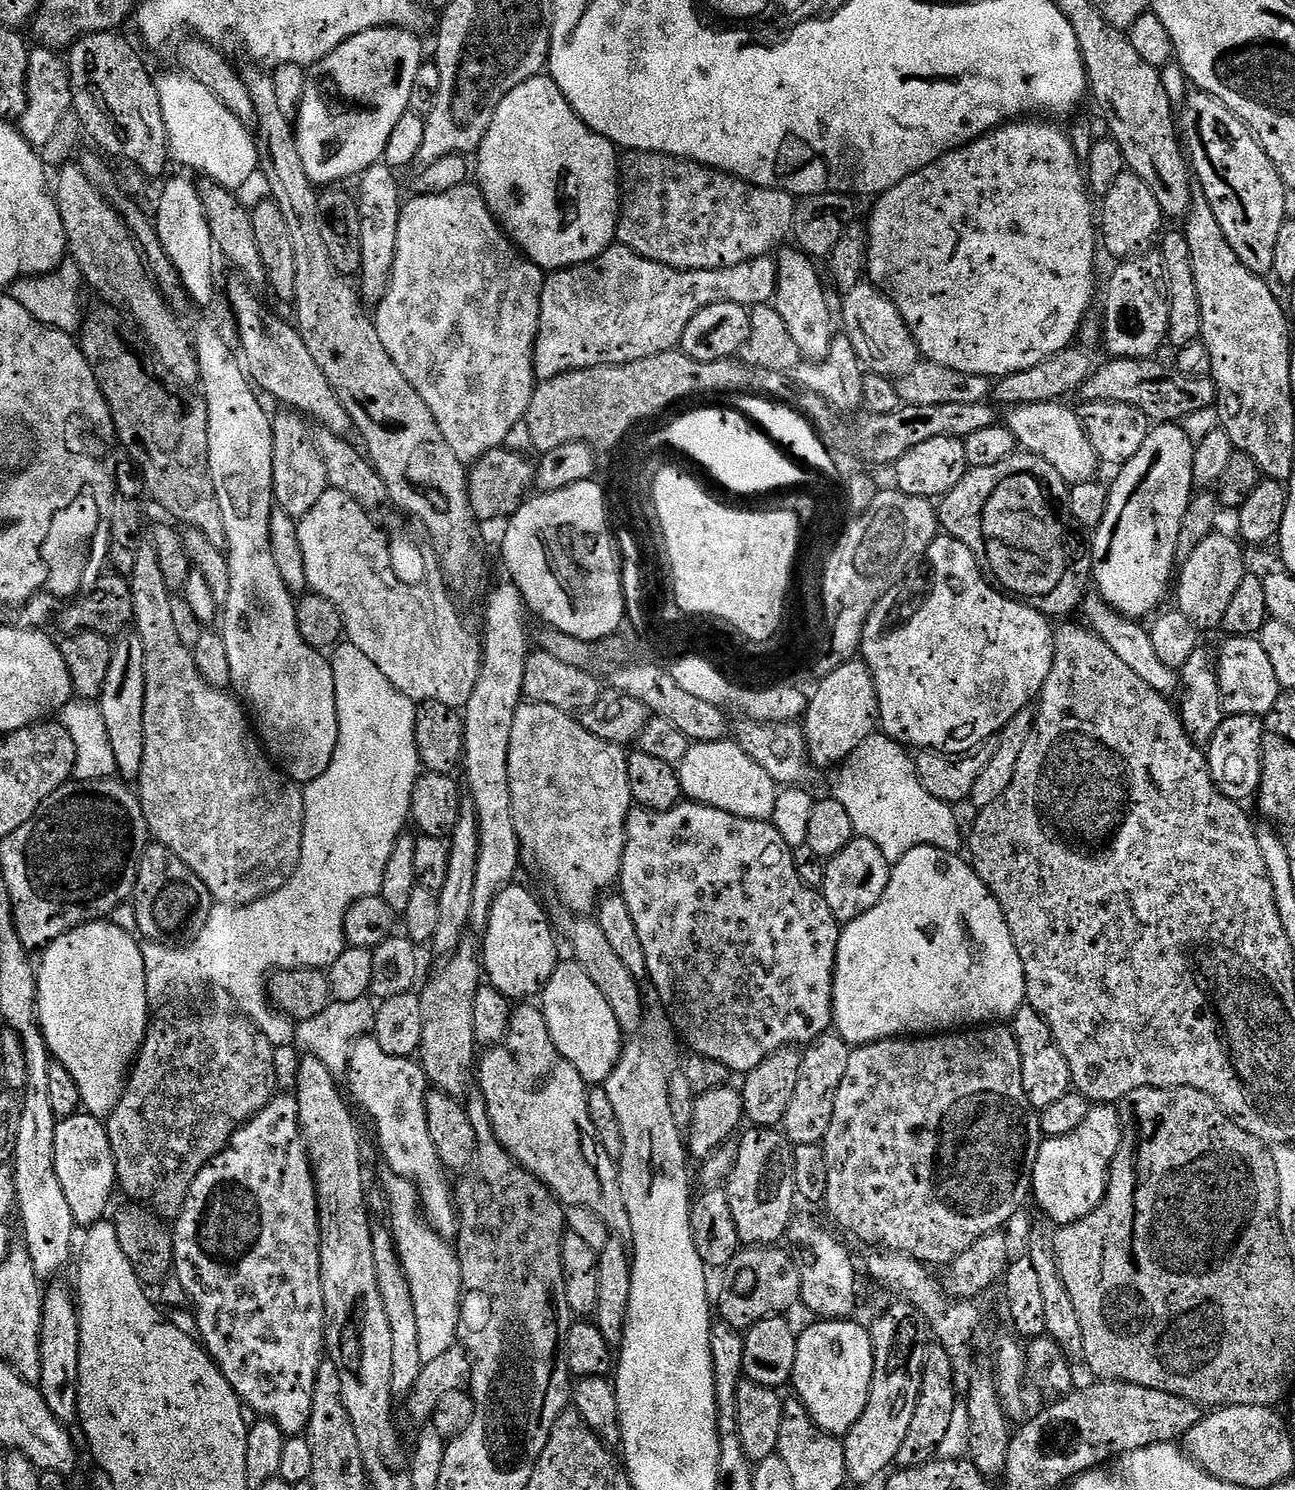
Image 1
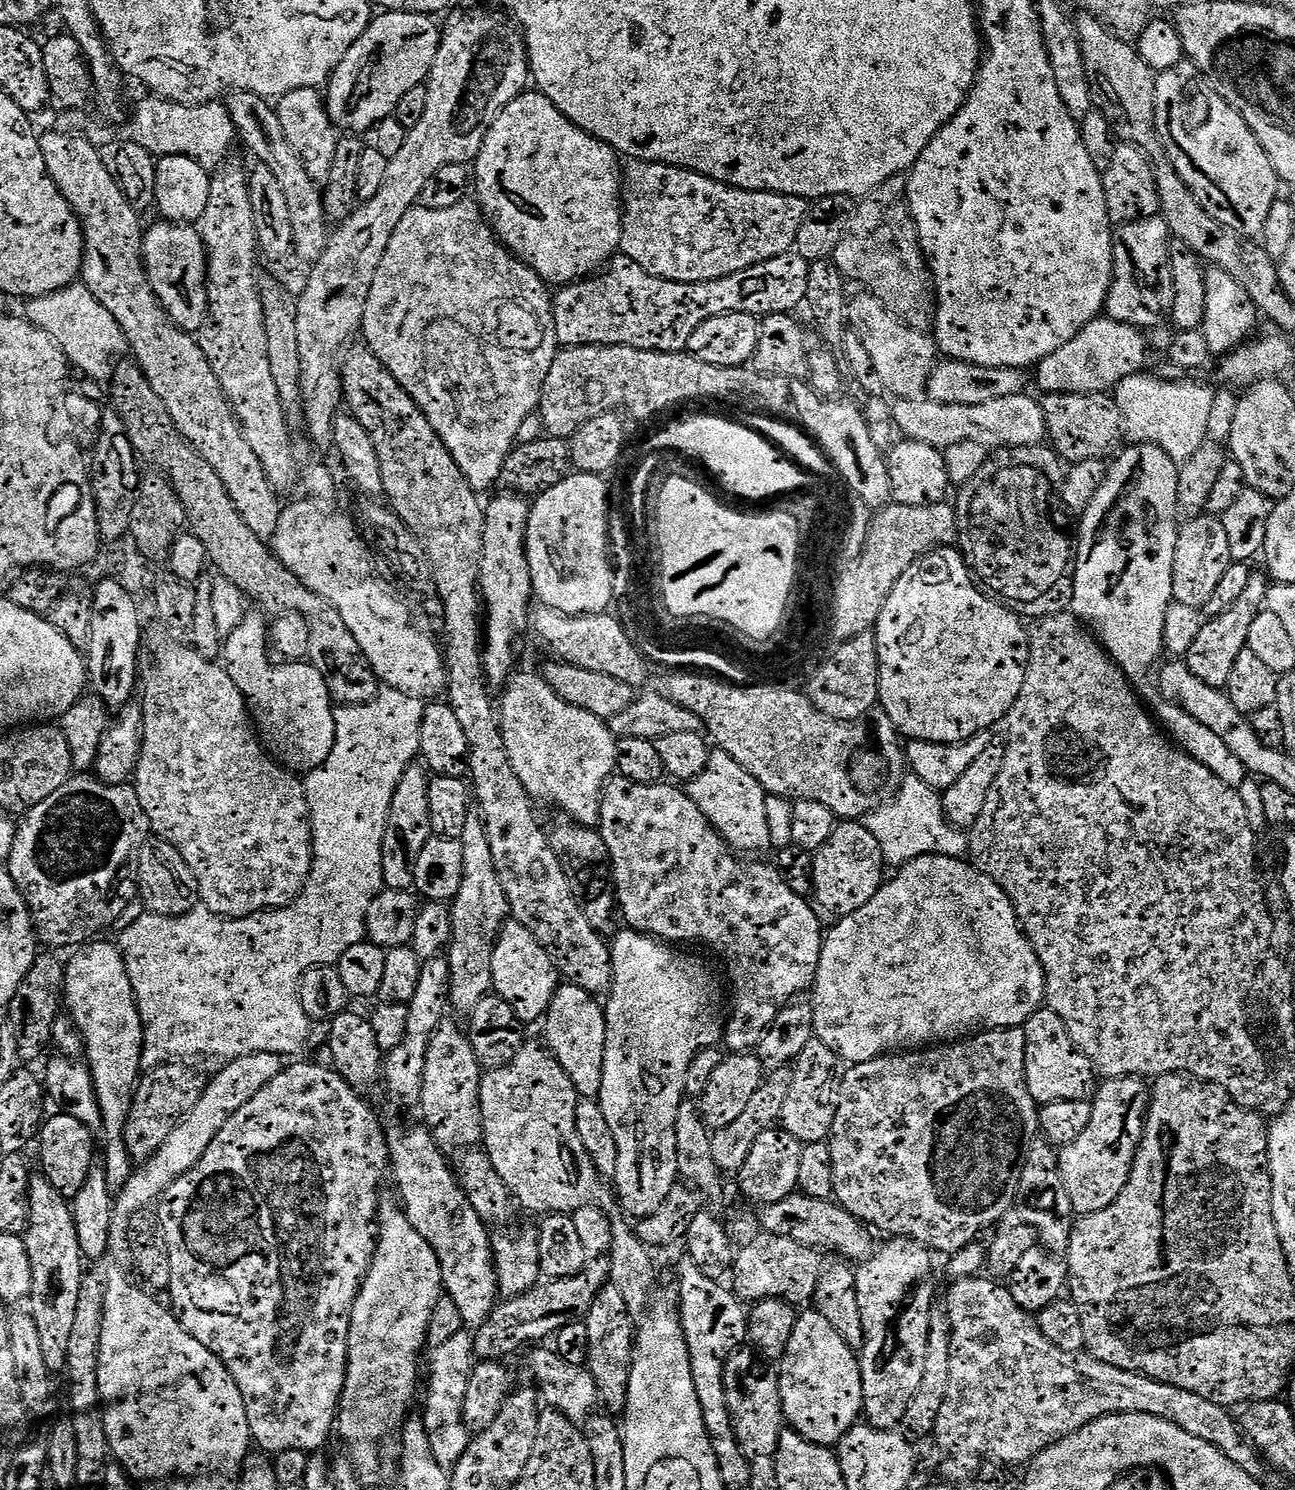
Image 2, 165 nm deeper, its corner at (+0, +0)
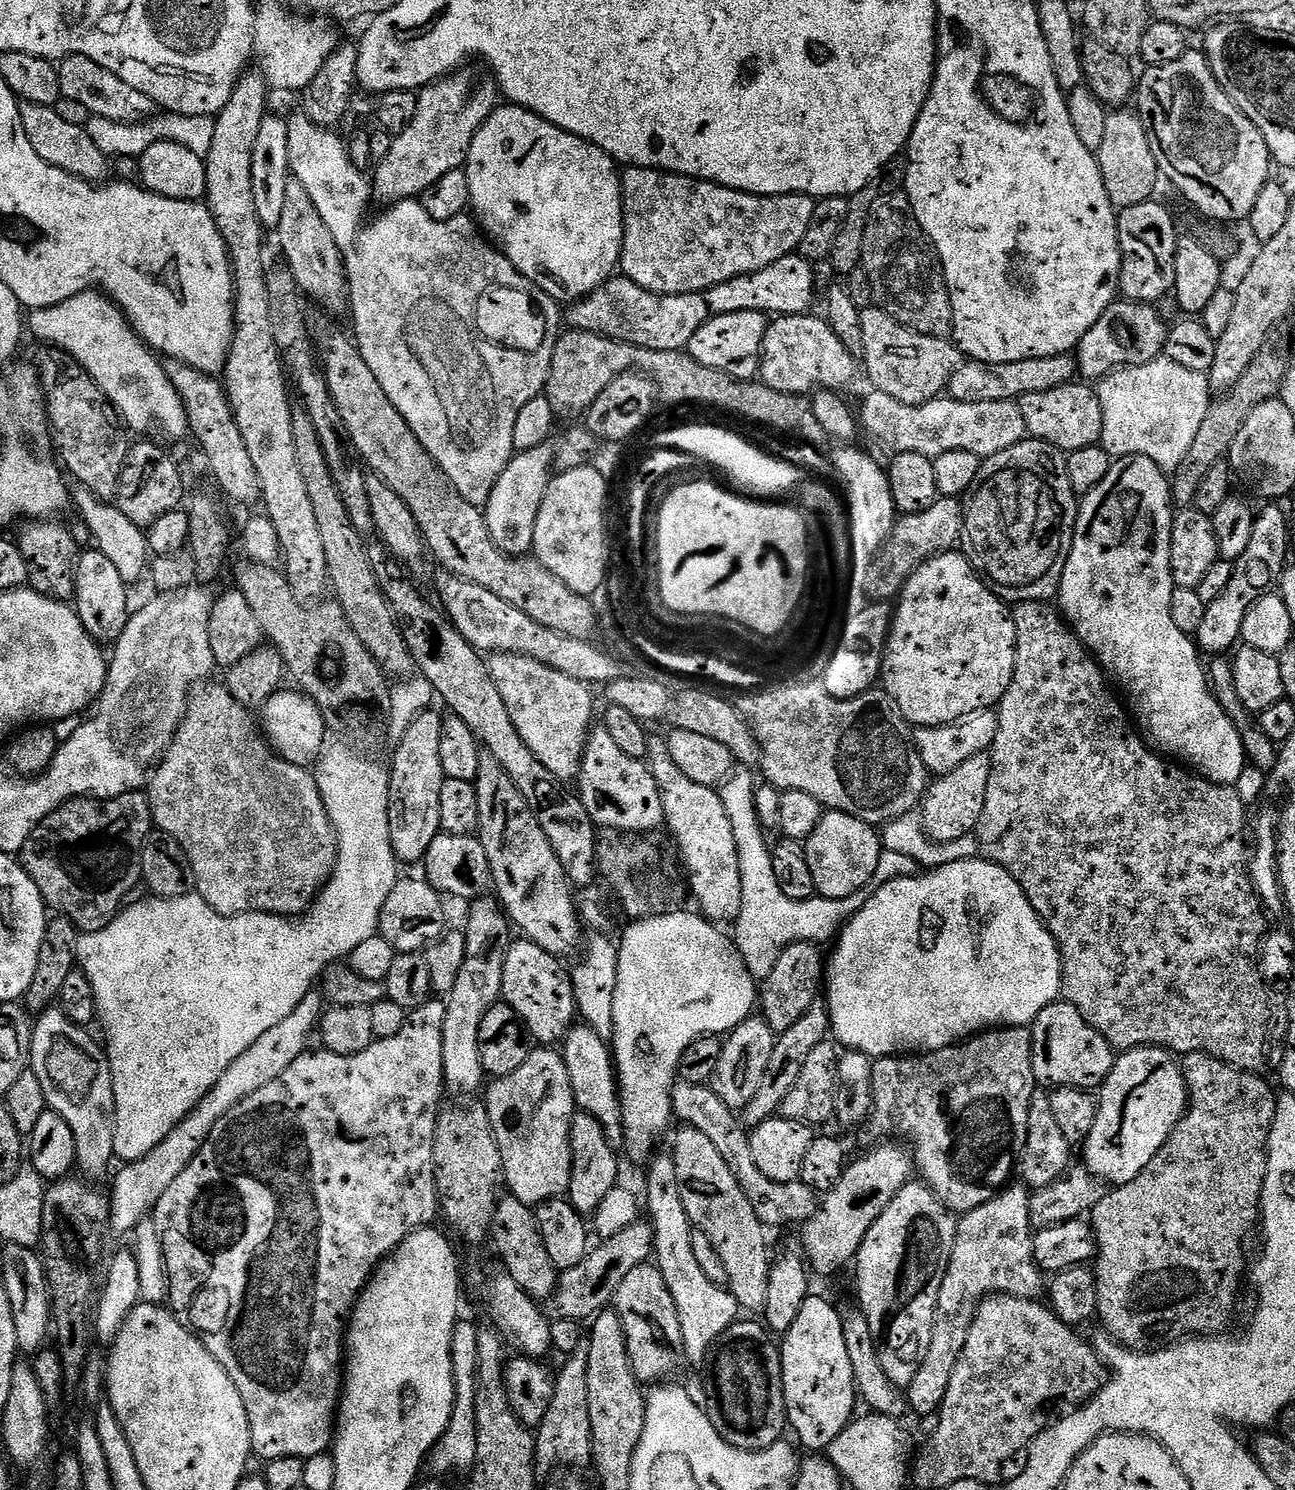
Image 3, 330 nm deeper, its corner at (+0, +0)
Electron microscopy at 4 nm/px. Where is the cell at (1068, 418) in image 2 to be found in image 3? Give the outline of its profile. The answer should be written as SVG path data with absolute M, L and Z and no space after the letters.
M1060 382L1054 390L1020 397L1018 403L1022 410L1022 418L1028 427L1029 437L1045 440L1047 444L1054 444L1060 450L1086 448L1101 443L1100 435L1104 425L1104 415L1100 397L1095 387L1084 382L1079 383Z

